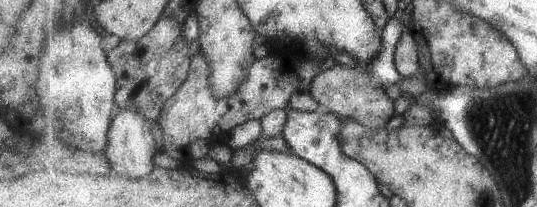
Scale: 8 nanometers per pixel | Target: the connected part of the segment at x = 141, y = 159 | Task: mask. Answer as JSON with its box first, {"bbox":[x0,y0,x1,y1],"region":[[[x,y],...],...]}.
{"bbox":[105,106,159,178],"region":[[[133,106],[121,107],[121,111],[114,117],[112,129],[109,135],[109,146],[105,155],[110,160],[113,171],[121,177],[141,178],[151,174],[155,170],[153,157],[159,150],[155,147],[155,137],[153,137],[153,125]]]}

